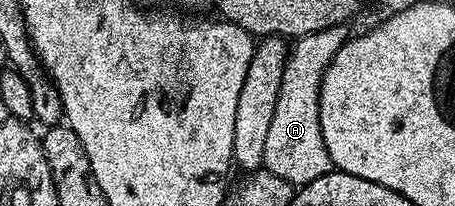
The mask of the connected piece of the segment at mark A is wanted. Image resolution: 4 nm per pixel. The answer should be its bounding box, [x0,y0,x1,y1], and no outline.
[263,26,347,188]

